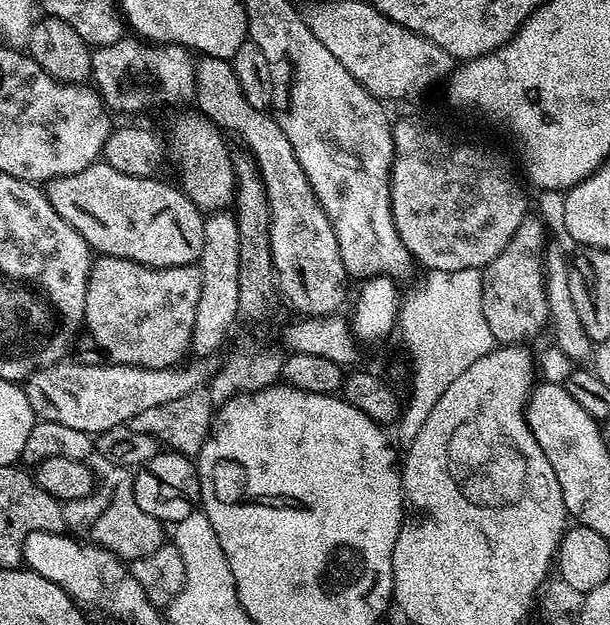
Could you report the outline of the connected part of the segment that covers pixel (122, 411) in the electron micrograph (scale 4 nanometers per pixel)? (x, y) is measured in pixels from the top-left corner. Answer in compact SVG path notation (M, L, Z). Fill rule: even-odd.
M216 355L196 357L191 361L193 363L185 362L162 369L131 367L107 361L61 361L34 372L29 379L23 380L22 386L37 420L82 429L82 433L95 437L115 427L131 424L132 419L146 409L154 409L157 405L178 401L178 397L186 397L186 393L194 393L194 389L211 383L220 370L221 360Z

